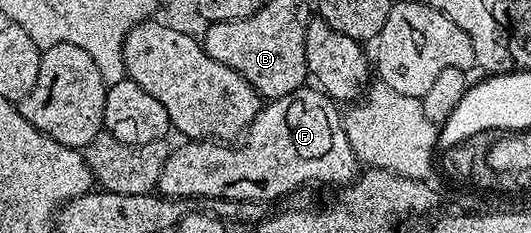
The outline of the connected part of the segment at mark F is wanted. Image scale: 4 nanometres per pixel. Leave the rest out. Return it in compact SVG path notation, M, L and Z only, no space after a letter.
M312 84L299 86L286 96L265 101L239 144L225 144L220 140L188 140L183 144L185 146L180 146L177 150L175 147L169 153L166 168L162 168L158 190L165 198L229 198L271 204L275 198L280 198L307 182L325 182L328 186L343 188L356 181L362 166L344 131L341 107Z

